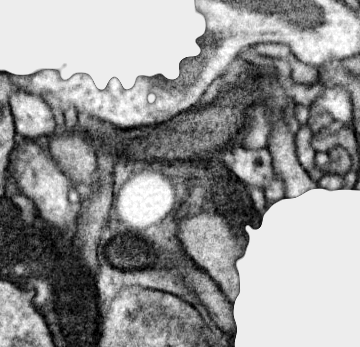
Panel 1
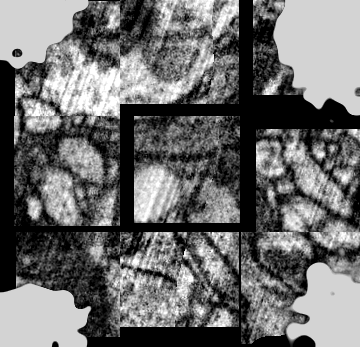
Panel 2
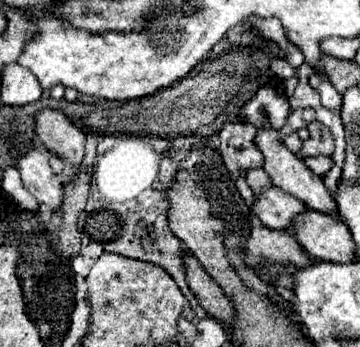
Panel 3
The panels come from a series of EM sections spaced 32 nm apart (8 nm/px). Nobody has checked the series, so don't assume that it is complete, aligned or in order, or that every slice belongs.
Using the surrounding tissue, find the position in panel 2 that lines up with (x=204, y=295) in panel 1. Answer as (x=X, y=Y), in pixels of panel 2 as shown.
(x=196, y=252)

